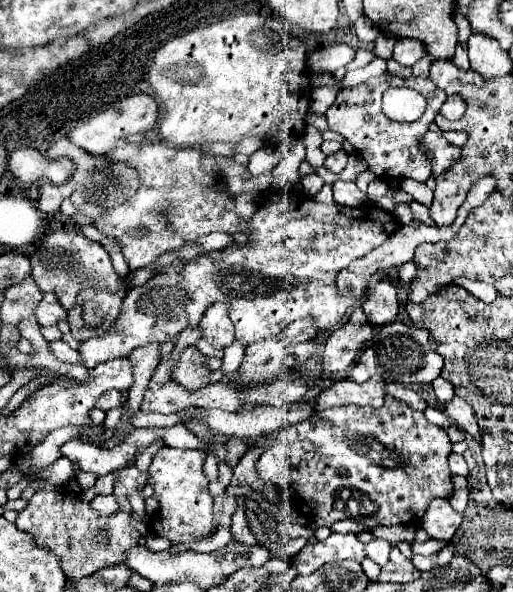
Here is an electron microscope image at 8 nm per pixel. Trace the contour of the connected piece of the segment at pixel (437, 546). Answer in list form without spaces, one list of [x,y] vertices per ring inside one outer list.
[[[417,530],[417,538],[413,542],[413,552],[421,554],[421,556],[431,556],[431,554],[439,554],[439,550],[443,550],[443,546],[447,546],[447,544],[429,538],[423,530]]]

